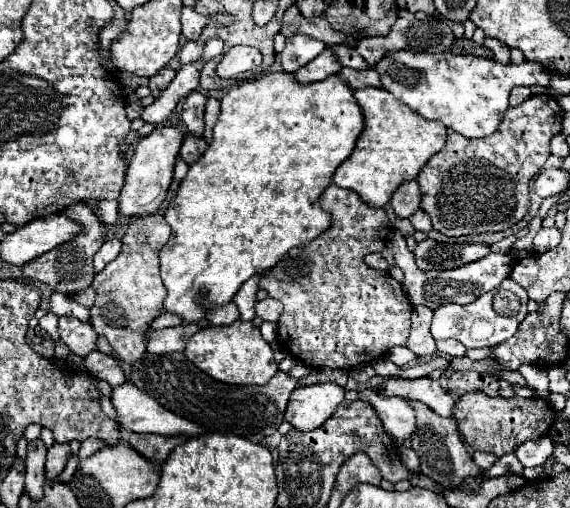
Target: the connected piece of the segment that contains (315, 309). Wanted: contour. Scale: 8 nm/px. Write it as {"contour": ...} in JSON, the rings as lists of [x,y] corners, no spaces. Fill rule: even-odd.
{"contour":[[[335,184],[323,192],[321,204],[327,212],[331,212],[333,222],[319,238],[309,244],[309,256],[303,262],[295,262],[293,266],[287,266],[287,260],[281,260],[275,268],[261,276],[259,288],[267,290],[271,298],[283,302],[283,314],[277,324],[277,340],[287,350],[287,354],[313,368],[357,368],[361,364],[373,362],[375,358],[381,358],[395,346],[405,346],[409,338],[413,306],[409,298],[405,298],[403,286],[395,278],[381,274],[363,262],[363,256],[381,252],[387,246],[391,222],[385,208],[365,206],[357,194],[337,188]]]}

